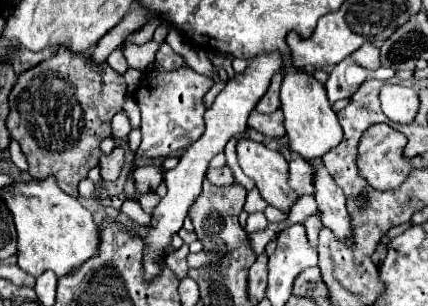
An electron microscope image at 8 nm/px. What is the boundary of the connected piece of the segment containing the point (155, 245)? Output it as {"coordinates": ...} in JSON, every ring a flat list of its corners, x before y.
{"coordinates":[[280,51,274,53,266,53,262,57,252,57,248,61,248,67,244,73,236,75,234,79,230,79,226,83,226,87,220,91,220,95,216,97,216,101,206,109,204,113,204,123,206,123,206,131,202,135,202,139,198,139,194,145,190,145,184,155,180,157,180,163,166,171,166,185,168,185,168,193,166,197,158,203,158,207,152,211,152,221,150,221,150,233,144,237,146,239,146,251,144,251,144,281,152,281,154,277,158,277,158,273,164,267,164,257,166,257,166,247,172,241,172,235,176,235,182,229,182,223,188,215,190,205,196,201,198,193,202,191,202,181,206,177,208,171,208,161,216,155,224,151,226,141,236,135,242,133,246,129,246,119,250,115,250,111,256,107,256,103,262,99,262,95,268,91,270,79,274,77,274,73,278,73,280,69,284,69,284,59,280,55]]}

